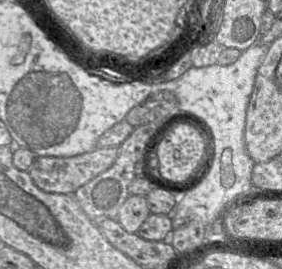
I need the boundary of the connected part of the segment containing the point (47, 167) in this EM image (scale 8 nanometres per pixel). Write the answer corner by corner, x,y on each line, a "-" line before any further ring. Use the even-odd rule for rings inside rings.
96,147
90,152
72,157
36,157
28,170
34,184
48,193
74,193
79,187
109,169
118,156
118,147

